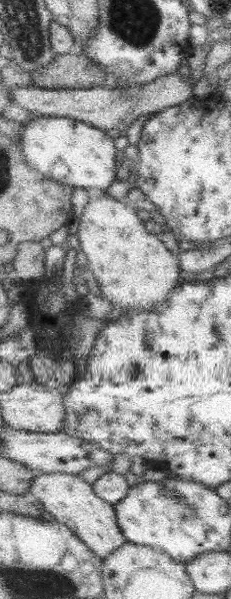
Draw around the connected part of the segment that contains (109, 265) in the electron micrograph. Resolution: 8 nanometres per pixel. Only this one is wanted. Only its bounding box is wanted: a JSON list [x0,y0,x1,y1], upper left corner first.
[75,190,184,311]

